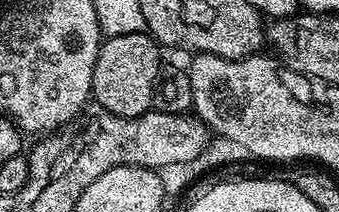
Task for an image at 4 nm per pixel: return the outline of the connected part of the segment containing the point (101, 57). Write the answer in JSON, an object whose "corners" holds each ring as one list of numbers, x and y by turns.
{"corners":[[137,31,103,38,96,57,96,69,92,69,90,93,93,102,116,117,140,117,144,112,151,110,154,105,154,86,158,80,158,72,164,63,161,53,163,54,159,44,149,33]]}

